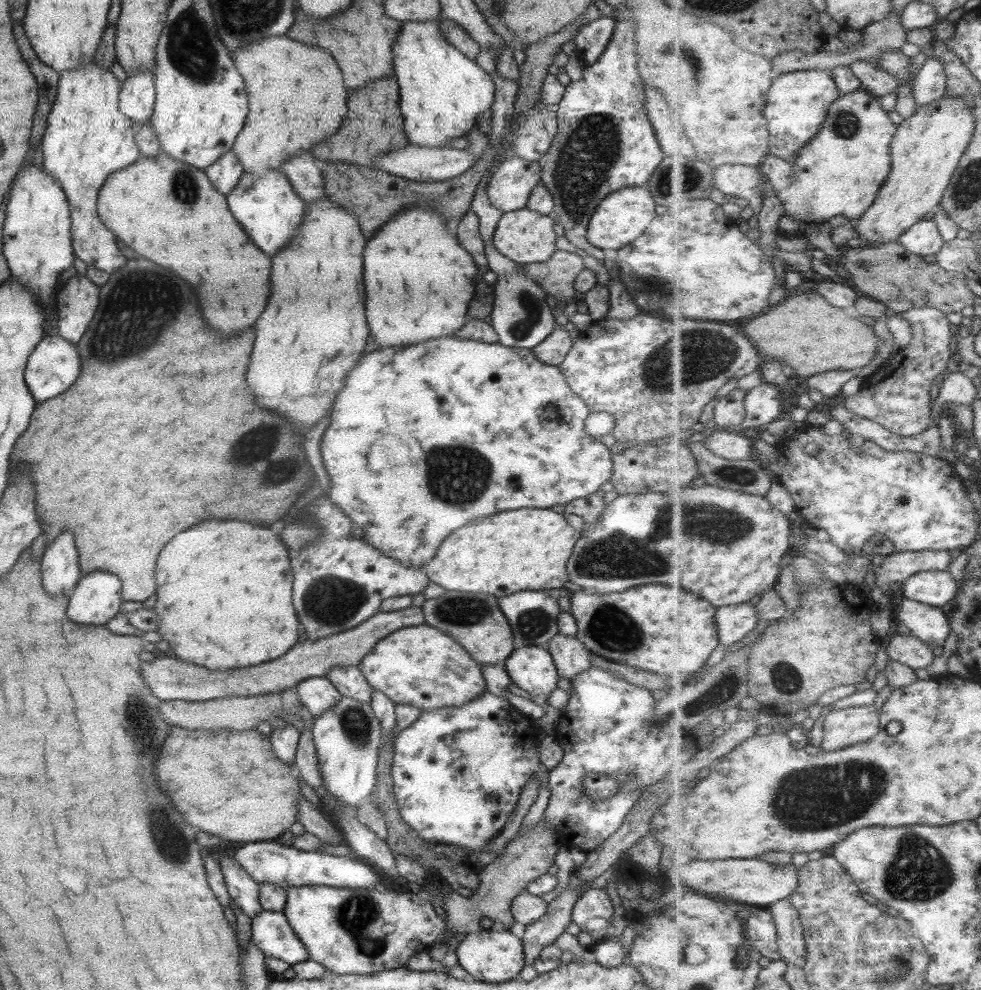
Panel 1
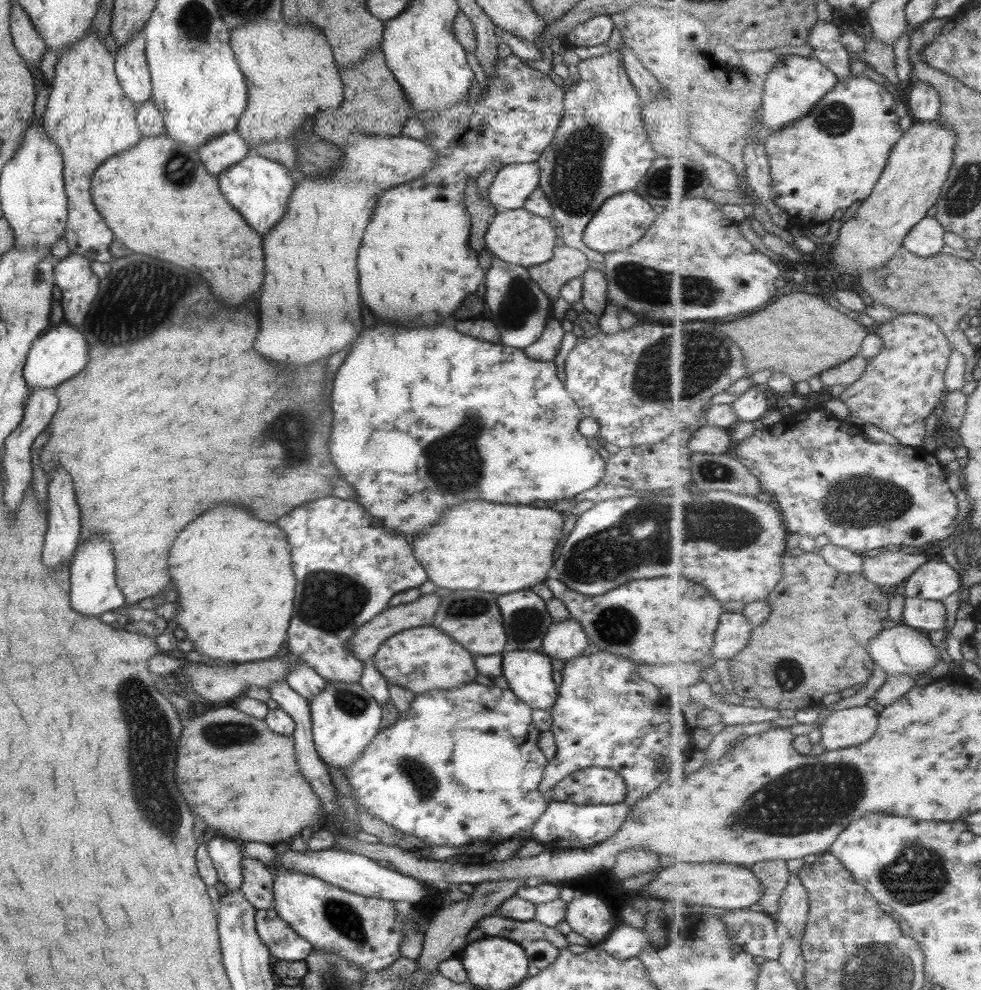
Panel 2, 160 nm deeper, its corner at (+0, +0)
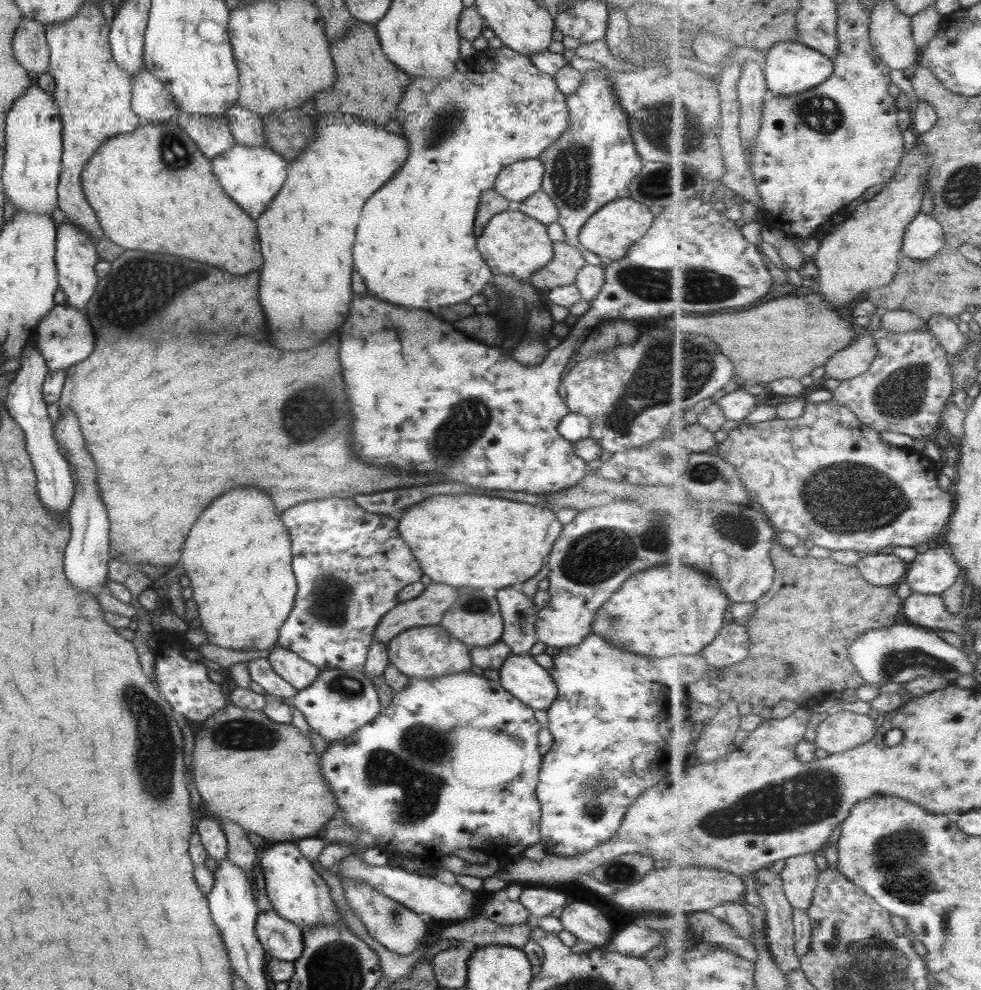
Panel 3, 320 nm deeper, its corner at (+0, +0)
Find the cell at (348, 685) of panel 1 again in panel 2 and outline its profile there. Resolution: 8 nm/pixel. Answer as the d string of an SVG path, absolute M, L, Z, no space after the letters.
M325 496L305 502L281 515L277 526L287 534L291 568L297 578L293 614L284 638L287 650L327 681L358 682L363 663L351 656L348 640L359 627L383 613L391 597L403 590L418 588L425 582L428 578L424 568L413 556L410 543L401 533L382 526L371 526L371 517L352 499Z

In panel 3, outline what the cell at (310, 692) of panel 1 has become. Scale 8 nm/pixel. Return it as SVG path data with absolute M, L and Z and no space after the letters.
M279 645L270 648L266 660L285 682L288 682L295 690L303 690L309 686L319 674L319 669L301 660L299 656L281 648Z

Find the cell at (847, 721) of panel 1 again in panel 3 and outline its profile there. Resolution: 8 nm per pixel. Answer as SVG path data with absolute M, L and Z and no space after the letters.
M842 710L828 717L816 729L815 744L830 754L847 752L867 744L878 734L873 713Z

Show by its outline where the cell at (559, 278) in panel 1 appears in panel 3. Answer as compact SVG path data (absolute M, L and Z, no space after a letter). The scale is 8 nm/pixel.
M562 241L552 243L552 252L551 260L530 276L529 283L542 292L574 284L576 272L584 265L579 252Z

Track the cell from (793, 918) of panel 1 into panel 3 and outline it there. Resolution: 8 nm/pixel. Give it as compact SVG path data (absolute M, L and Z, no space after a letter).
M810 852L788 858L781 872L784 891L794 908L807 911L814 900L820 872L815 862L816 853L820 854L820 852Z

